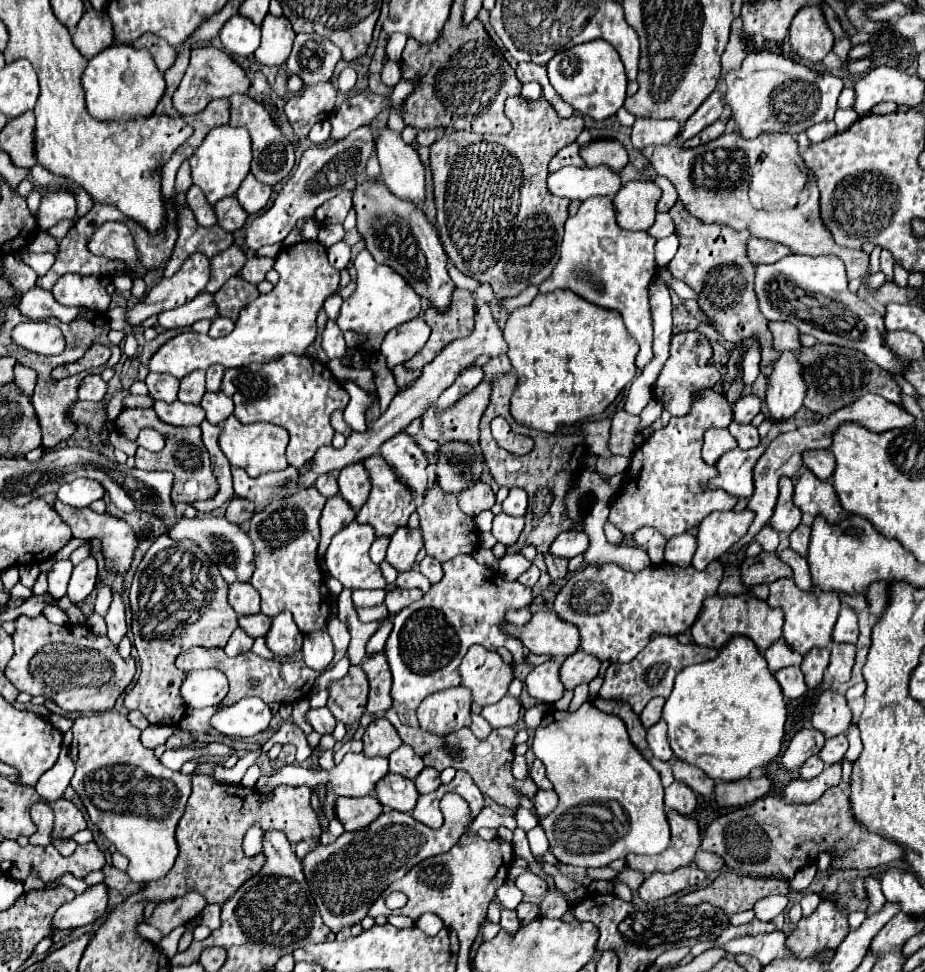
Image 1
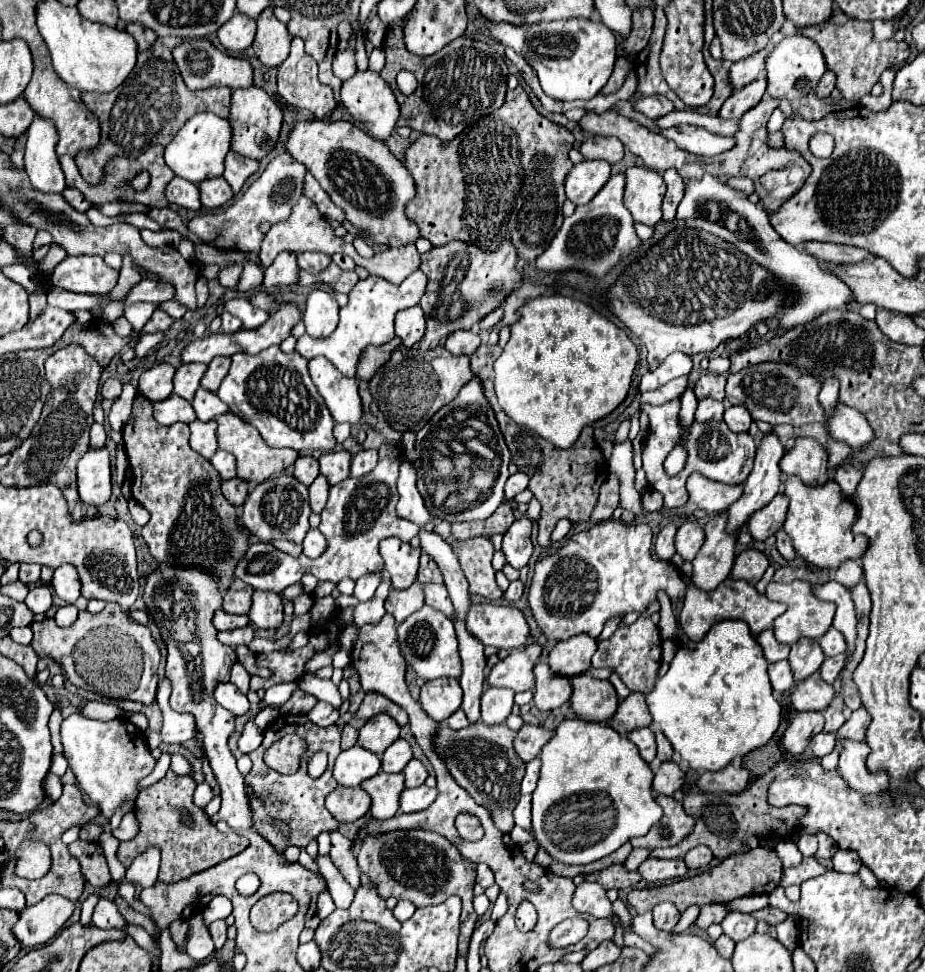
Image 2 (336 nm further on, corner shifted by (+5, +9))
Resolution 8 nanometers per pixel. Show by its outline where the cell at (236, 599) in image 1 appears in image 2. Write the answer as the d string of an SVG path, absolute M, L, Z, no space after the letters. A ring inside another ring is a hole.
M234 579L230 589L224 593L224 605L222 609L226 613L248 613L250 605L252 605L252 595L254 595L254 589L248 587L244 581L238 581Z

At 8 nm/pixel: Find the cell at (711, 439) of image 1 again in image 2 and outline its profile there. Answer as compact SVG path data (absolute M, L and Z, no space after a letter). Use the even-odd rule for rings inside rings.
M710 397L698 401L698 409L696 409L696 421L698 423L722 421L722 415L724 415L724 407L720 401L714 401Z

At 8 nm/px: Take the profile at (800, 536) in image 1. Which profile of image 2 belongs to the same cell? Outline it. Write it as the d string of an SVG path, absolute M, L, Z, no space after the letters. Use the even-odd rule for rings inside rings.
M778 531L778 533L776 533L776 549L778 549L780 555L786 557L786 559L794 559L794 557L796 557L796 551L794 551L794 547L792 547L792 541L790 541L790 537L788 537L784 531Z

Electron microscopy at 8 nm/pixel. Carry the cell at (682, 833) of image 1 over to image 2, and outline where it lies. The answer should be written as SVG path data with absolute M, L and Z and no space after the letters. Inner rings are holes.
M658 795L656 801L664 809L664 817L644 837L630 839L632 847L640 847L640 849L672 847L692 833L694 819L684 811L680 801L676 801L674 797L662 797L662 795Z

